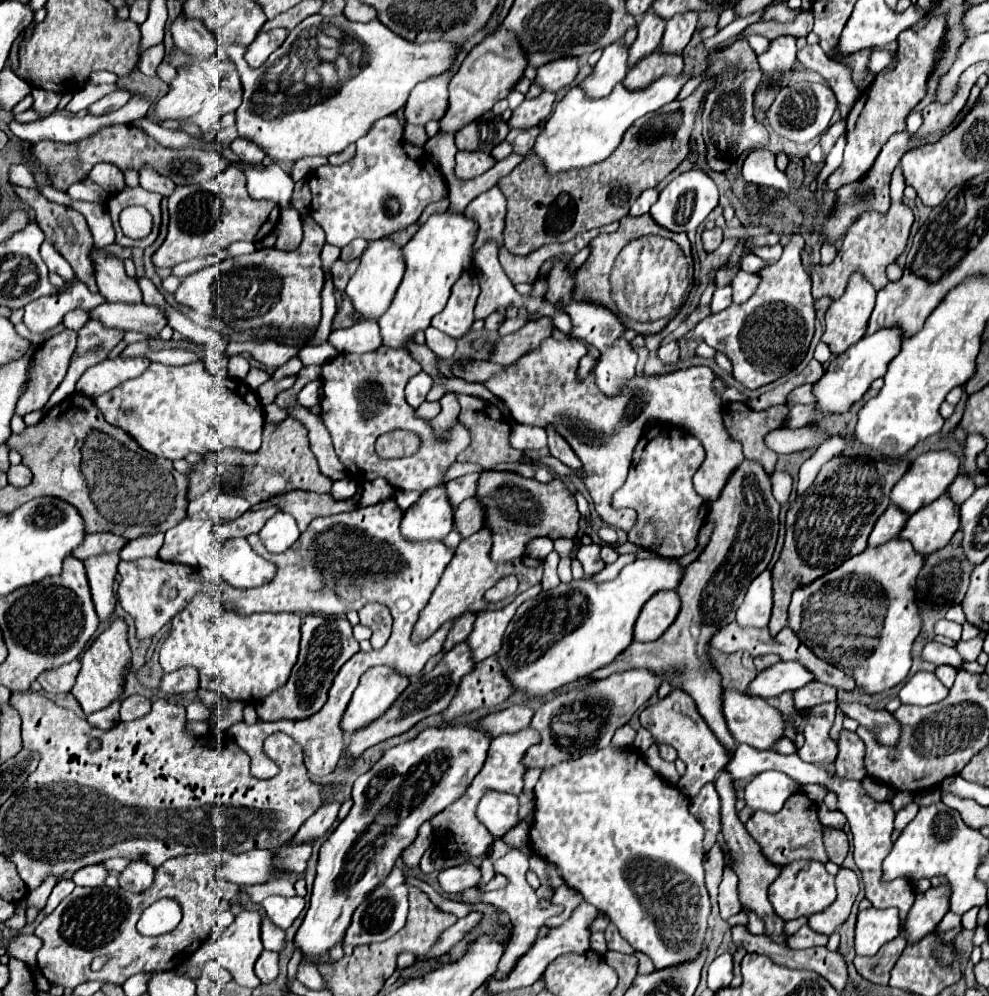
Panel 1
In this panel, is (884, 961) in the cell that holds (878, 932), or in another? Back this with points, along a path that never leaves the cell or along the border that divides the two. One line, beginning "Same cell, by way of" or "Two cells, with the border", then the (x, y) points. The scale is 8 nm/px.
Two cells, with the border (857, 955), (863, 957), (875, 956), (880, 951), (880, 948), (883, 948), (890, 940), (901, 935)

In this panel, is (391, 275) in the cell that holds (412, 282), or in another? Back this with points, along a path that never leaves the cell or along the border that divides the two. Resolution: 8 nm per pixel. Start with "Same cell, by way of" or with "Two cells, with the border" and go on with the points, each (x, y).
Two cells, with the border (377, 321), (392, 305), (392, 300), (396, 297), (396, 292), (402, 283), (405, 264), (401, 259), (401, 248)

